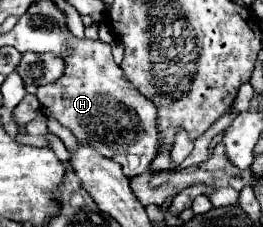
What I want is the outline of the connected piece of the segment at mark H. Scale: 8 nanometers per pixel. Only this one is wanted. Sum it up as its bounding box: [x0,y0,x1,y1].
[37,38,163,178]

